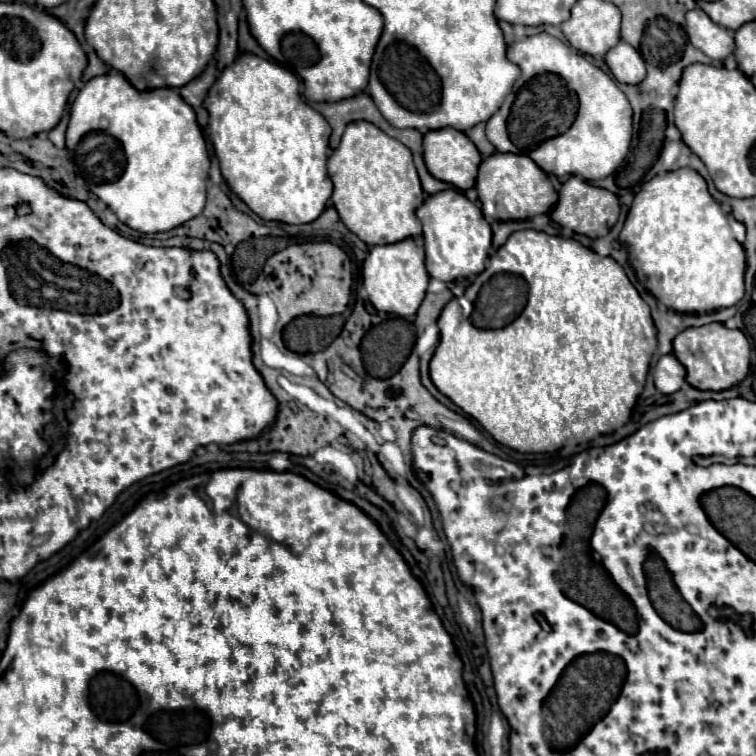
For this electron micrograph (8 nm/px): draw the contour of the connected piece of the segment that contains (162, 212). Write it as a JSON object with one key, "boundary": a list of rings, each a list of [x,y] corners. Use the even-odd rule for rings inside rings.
{"boundary":[[[113,69],[107,75],[93,77],[85,83],[73,103],[67,129],[67,149],[73,153],[85,135],[97,131],[107,135],[101,133],[97,137],[99,143],[91,149],[91,153],[81,153],[87,155],[87,161],[75,163],[87,187],[119,217],[119,221],[141,233],[161,233],[183,225],[203,211],[211,161],[195,111],[183,101],[177,89],[137,91],[119,71]]]}

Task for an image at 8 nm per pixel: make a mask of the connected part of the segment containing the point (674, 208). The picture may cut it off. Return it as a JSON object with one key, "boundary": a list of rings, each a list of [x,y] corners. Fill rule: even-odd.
{"boundary":[[[685,167],[647,181],[633,199],[623,231],[625,235],[619,235],[619,241],[629,251],[629,261],[637,273],[639,283],[645,289],[649,289],[665,307],[681,313],[699,313],[725,309],[743,299],[745,295],[743,242],[746,228],[732,214],[721,211],[721,205],[709,195],[707,183],[697,171]]]}

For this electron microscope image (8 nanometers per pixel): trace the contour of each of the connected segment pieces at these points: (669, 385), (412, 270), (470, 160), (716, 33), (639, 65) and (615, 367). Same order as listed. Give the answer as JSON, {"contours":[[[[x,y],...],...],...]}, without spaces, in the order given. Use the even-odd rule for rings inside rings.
{"contours":[[[[673,353],[663,355],[655,365],[653,379],[655,379],[655,387],[661,393],[667,393],[667,395],[675,393],[685,383],[685,367],[677,361]]],[[[403,239],[401,243],[391,245],[377,245],[369,251],[363,263],[363,285],[377,311],[401,317],[415,315],[415,311],[425,299],[427,283],[429,273],[425,269],[425,251],[419,245],[415,247],[415,239]]],[[[451,127],[425,133],[423,135],[423,157],[425,157],[425,165],[427,165],[429,173],[435,179],[451,183],[461,191],[467,191],[475,185],[477,169],[481,163],[481,153],[477,151],[477,147],[469,141],[469,137],[465,133],[451,129]]],[[[699,7],[687,13],[687,37],[693,43],[693,47],[703,51],[711,59],[723,61],[735,49],[733,33],[713,23],[711,17]]],[[[619,41],[613,49],[607,51],[605,63],[619,83],[637,85],[645,79],[645,61],[641,53],[625,41]]],[[[525,229],[525,231],[513,233],[507,239],[507,243],[497,251],[497,255],[493,255],[489,259],[487,268],[476,277],[465,293],[458,300],[457,298],[453,298],[445,305],[445,309],[443,309],[437,325],[441,329],[441,341],[439,341],[439,347],[435,349],[435,355],[431,359],[431,379],[433,379],[435,387],[443,395],[447,395],[457,407],[461,407],[467,415],[471,415],[473,419],[477,419],[481,423],[481,427],[493,439],[497,439],[499,443],[503,443],[503,445],[507,445],[507,447],[511,447],[515,451],[521,451],[521,453],[551,453],[551,451],[557,451],[561,447],[567,447],[567,445],[589,443],[589,441],[593,441],[599,435],[607,435],[607,433],[613,433],[615,429],[623,427],[629,421],[631,409],[633,409],[639,393],[645,387],[645,377],[647,377],[647,371],[649,371],[649,361],[651,361],[651,355],[653,355],[653,351],[657,347],[657,329],[655,329],[655,323],[653,323],[653,317],[651,317],[651,309],[641,299],[641,295],[637,293],[637,289],[627,279],[623,267],[615,259],[601,257],[595,251],[579,245],[575,239],[553,237],[553,235],[547,235],[547,233],[533,231],[533,229]],[[501,272],[515,273],[515,275],[521,275],[525,279],[528,284],[527,305],[523,313],[513,323],[509,323],[503,328],[477,328],[466,317],[469,317],[473,312],[474,303],[483,284],[493,275]]]]}

